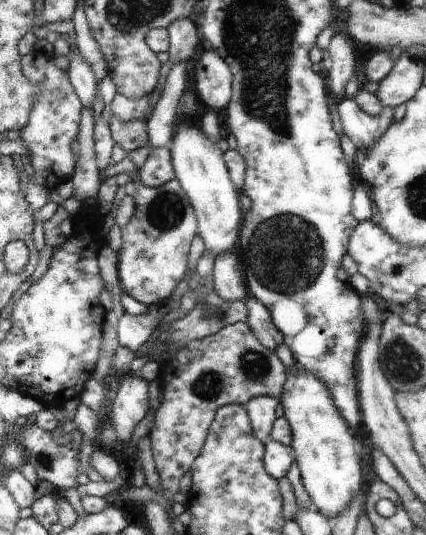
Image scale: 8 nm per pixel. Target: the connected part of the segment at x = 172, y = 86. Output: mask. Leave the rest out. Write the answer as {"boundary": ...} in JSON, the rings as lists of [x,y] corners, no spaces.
{"boundary":[[[176,63],[166,75],[166,81],[159,100],[153,112],[146,121],[146,127],[151,147],[164,147],[170,149],[178,124],[176,107],[182,99],[182,93],[186,89],[186,64]]]}

